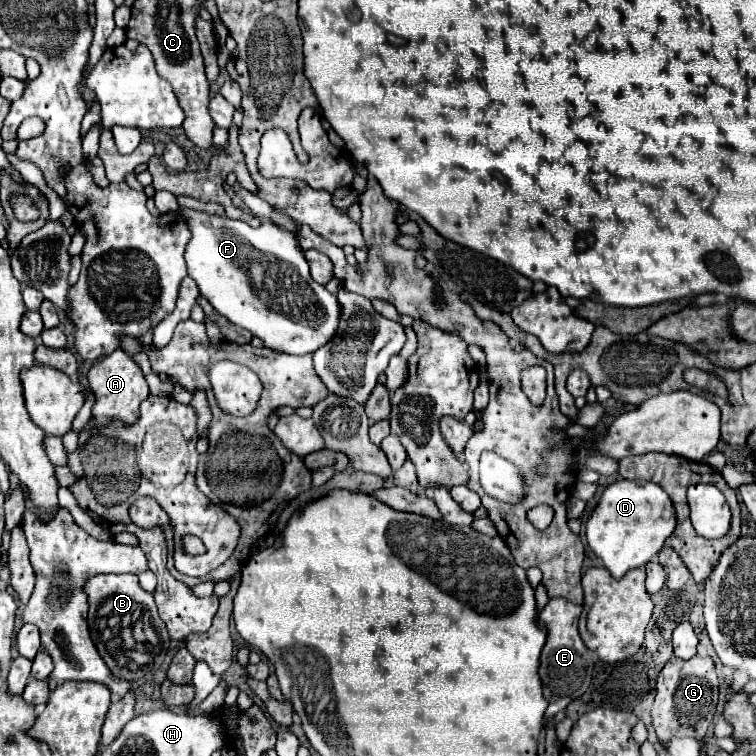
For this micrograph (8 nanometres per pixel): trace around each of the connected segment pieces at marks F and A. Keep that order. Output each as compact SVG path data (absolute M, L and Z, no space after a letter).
M180 208L186 218L192 240L186 246L186 264L188 276L198 284L200 294L214 306L214 310L228 318L232 324L250 330L258 336L266 348L286 354L312 354L324 344L328 344L338 330L342 316L342 306L336 294L328 292L322 284L316 284L308 272L308 262L302 248L298 246L296 234L288 232L274 222L264 222L258 228L250 228L240 220L208 216L190 208Z
M116 350L114 354L94 362L86 376L96 400L92 406L92 416L96 422L104 424L108 418L120 418L126 424L134 424L138 420L140 404L148 398L148 384L144 380L140 366L132 360L130 354L126 354L124 350Z

